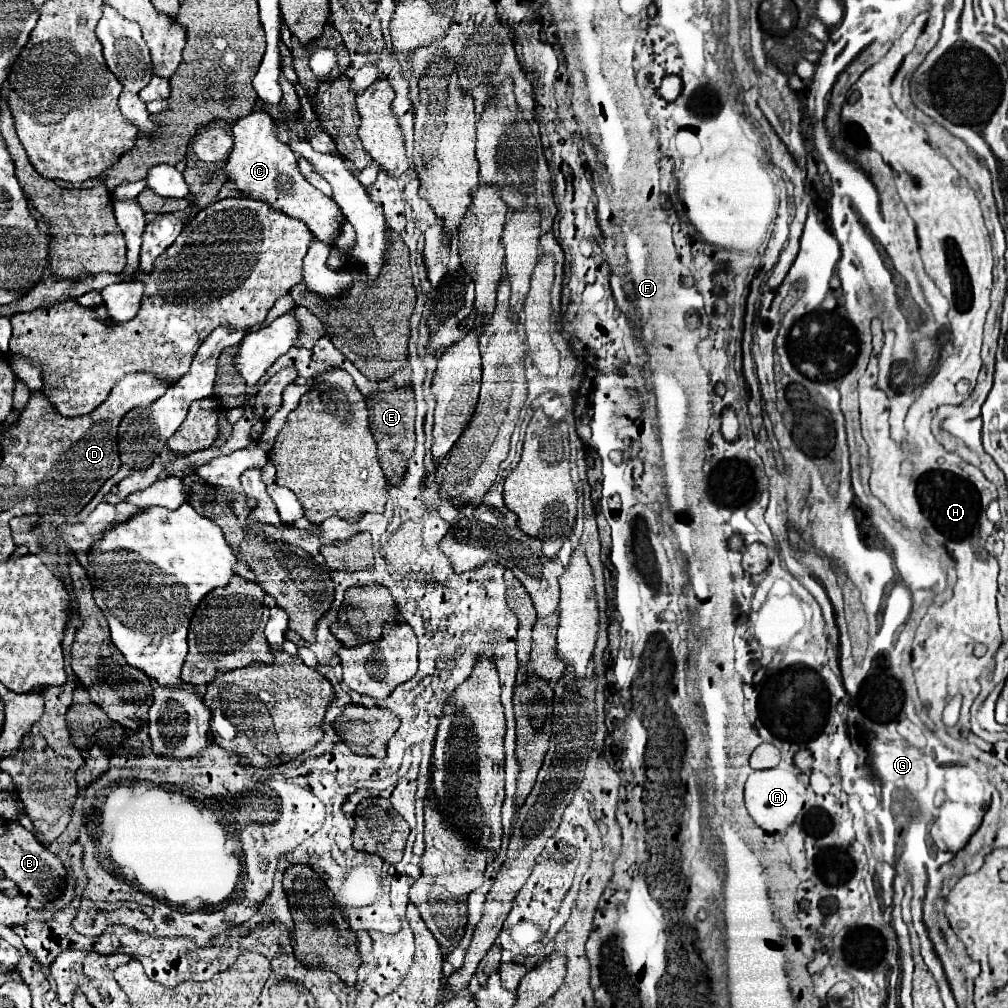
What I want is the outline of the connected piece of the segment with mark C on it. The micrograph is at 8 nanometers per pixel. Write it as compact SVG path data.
M251 112L245 118L239 118L233 130L233 150L223 164L221 172L227 176L227 182L233 182L235 188L245 198L255 198L267 202L273 210L285 212L291 218L303 220L317 240L327 244L335 244L339 234L339 210L337 204L313 188L299 172L297 158L287 144L283 144L277 136L277 126L267 112Z

